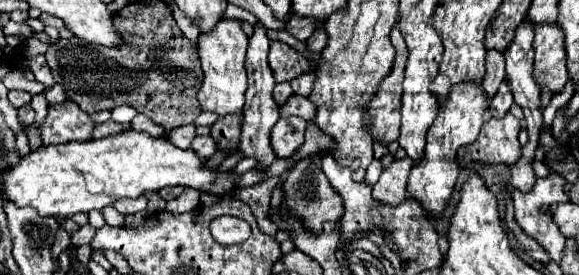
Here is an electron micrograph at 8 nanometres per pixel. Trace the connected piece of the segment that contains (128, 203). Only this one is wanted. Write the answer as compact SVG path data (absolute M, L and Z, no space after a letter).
M137 197L137 199L121 199L115 201L113 207L121 213L121 215L133 215L133 213L141 213L147 207L147 197Z

